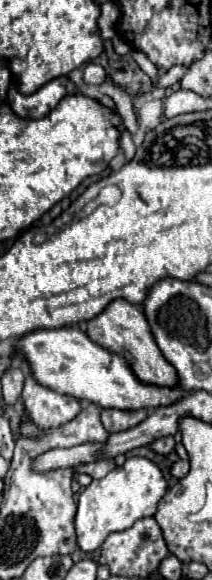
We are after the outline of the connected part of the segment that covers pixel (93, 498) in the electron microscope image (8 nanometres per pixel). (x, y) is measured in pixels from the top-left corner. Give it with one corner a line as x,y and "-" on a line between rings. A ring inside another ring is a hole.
132,456
124,462
124,466
114,468
100,480
92,480
90,486
82,490
78,496
78,512
76,512
76,536
78,546
92,554
96,552
104,538
112,532
128,530
136,520
154,516
158,500
166,494
168,482
162,470
148,458

